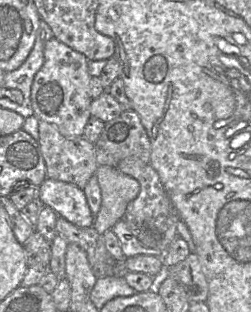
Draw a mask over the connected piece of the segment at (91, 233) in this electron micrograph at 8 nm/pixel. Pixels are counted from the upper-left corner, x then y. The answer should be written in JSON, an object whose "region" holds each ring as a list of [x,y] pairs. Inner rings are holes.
{"region":[[[61,216],[56,220],[56,232],[67,243],[77,244],[84,250],[88,263],[96,278],[114,275],[116,261],[107,251],[103,235],[93,227],[79,228]]]}

